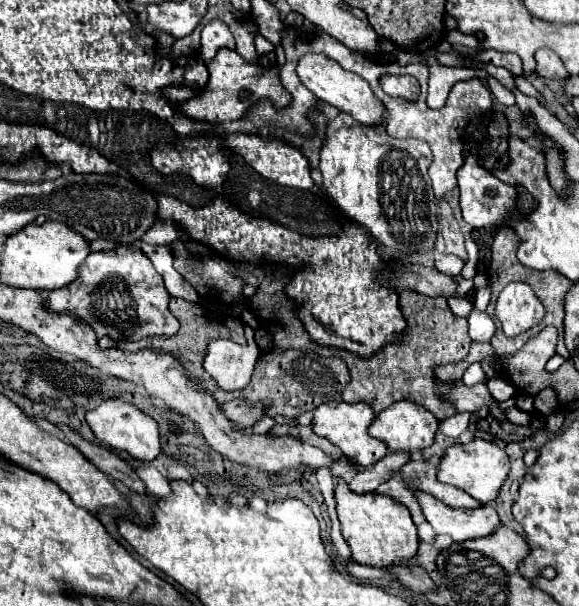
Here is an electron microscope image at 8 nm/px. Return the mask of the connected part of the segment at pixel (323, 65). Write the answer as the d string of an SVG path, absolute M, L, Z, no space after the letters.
M315 52L303 54L299 58L299 64L297 64L297 76L299 76L301 84L309 92L313 92L319 100L351 114L357 122L361 122L365 126L371 126L371 124L379 124L383 120L385 110L383 110L381 102L375 98L375 94L371 92L369 84L361 76L357 76L349 70L343 70L335 60L323 56L323 54L315 54Z

